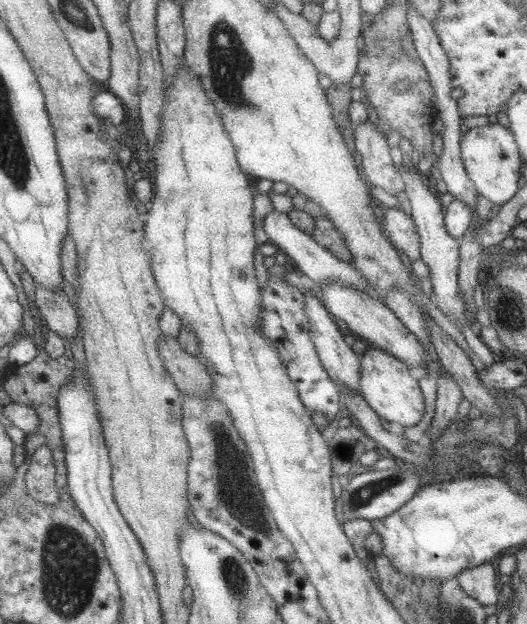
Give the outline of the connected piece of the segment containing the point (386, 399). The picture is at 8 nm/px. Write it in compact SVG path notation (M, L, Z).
M374 344L367 346L364 354L361 355L359 385L361 397L381 420L385 419L409 428L421 421L425 413L423 395L417 386L417 381L409 375L409 366Z

